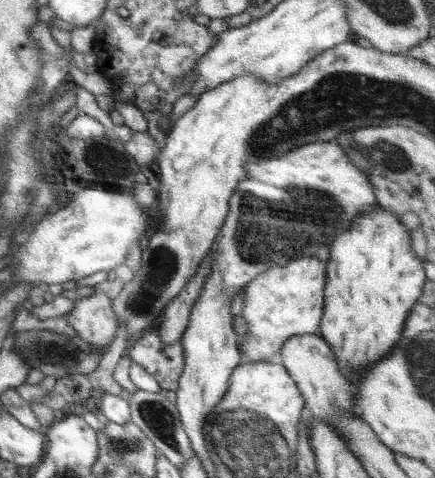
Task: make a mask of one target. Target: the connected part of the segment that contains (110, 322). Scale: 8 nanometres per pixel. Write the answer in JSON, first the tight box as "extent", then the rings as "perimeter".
{"extent":[63,291,118,351],"perimeter":[[[96,291],[95,294],[91,294],[86,298],[77,299],[74,302],[74,308],[64,315],[63,318],[66,319],[68,326],[72,327],[78,333],[80,338],[92,344],[94,348],[102,348],[102,350],[106,351],[110,343],[114,341],[118,324],[117,316],[112,311],[110,297],[102,291]]]}

